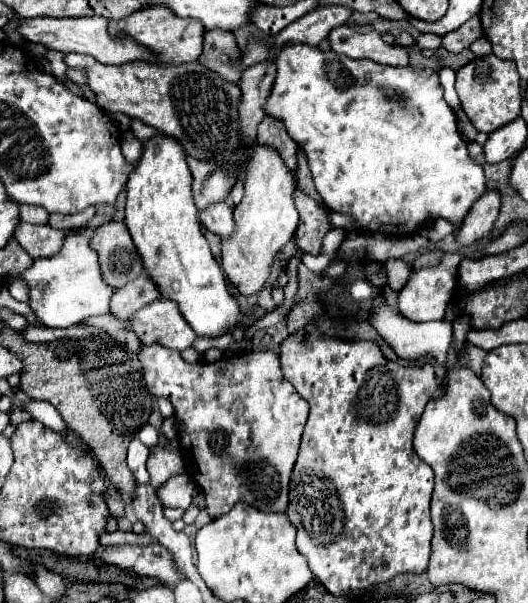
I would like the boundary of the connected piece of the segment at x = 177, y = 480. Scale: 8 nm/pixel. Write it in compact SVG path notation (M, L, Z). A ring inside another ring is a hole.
M175 476L169 482L165 482L157 494L165 506L179 506L187 510L191 506L191 494L193 494L195 482L189 476Z

